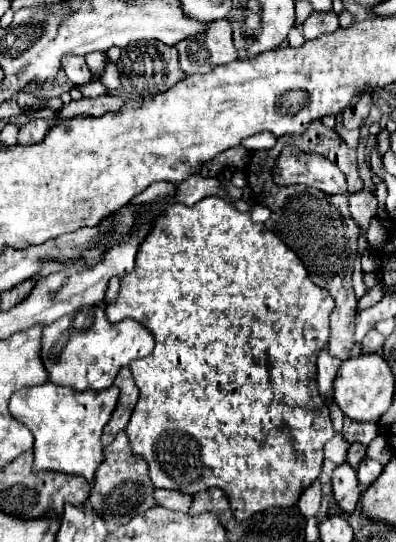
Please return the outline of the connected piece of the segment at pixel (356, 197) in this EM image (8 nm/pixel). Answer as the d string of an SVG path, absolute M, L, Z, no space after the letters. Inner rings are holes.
M362 188L362 190L350 194L348 206L350 206L350 214L352 214L354 222L358 222L358 226L360 226L360 232L368 234L370 222L380 216L376 196L368 188Z

